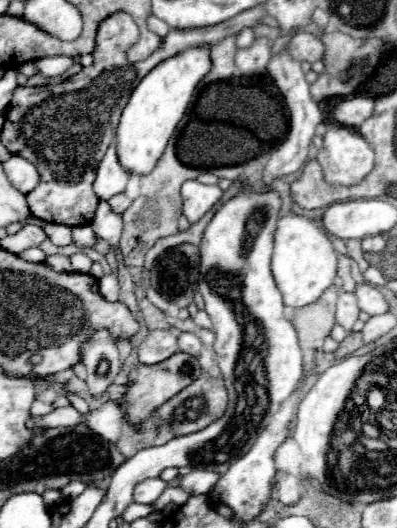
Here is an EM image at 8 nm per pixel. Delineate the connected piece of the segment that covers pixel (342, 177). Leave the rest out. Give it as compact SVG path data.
M332 124L324 134L324 146L316 158L328 184L358 184L374 166L374 152L366 140L342 124Z

